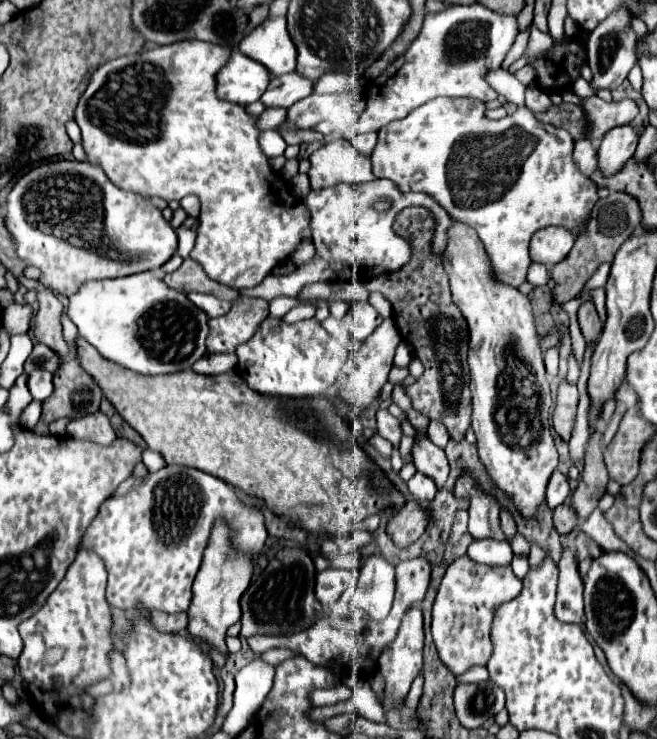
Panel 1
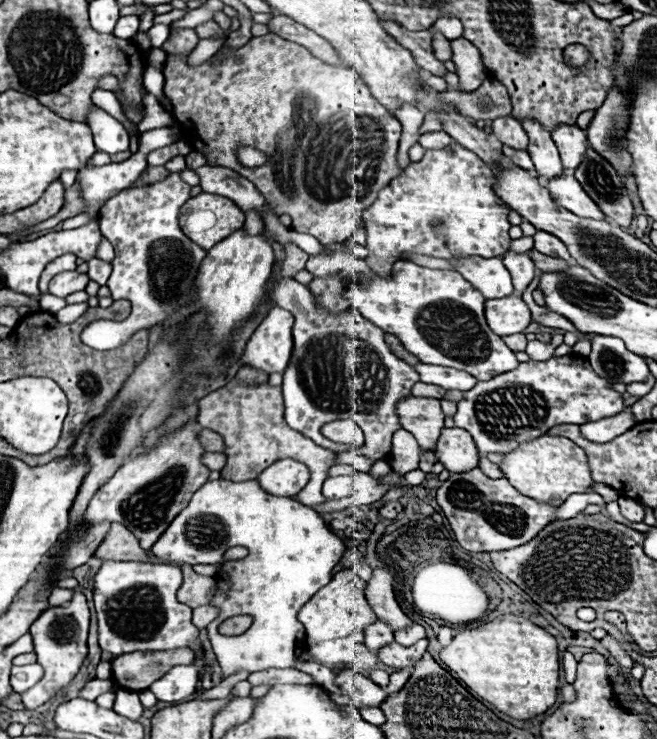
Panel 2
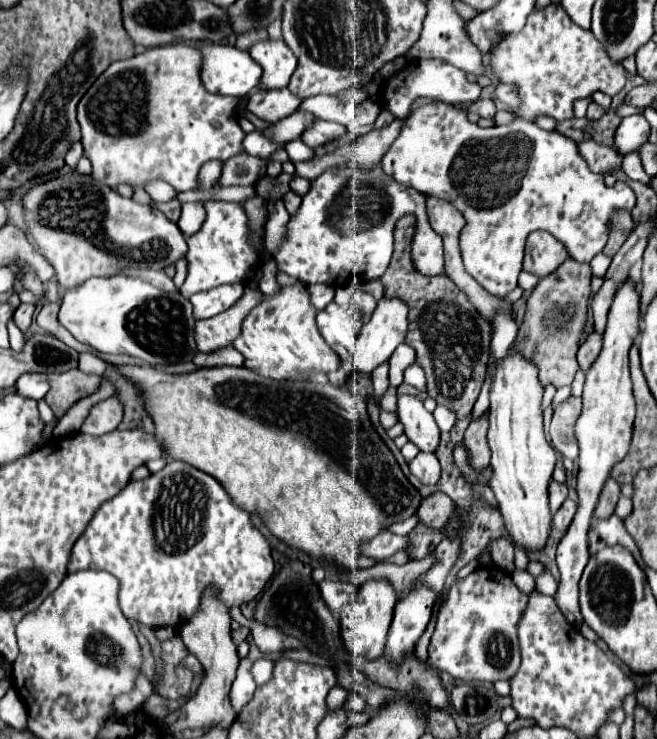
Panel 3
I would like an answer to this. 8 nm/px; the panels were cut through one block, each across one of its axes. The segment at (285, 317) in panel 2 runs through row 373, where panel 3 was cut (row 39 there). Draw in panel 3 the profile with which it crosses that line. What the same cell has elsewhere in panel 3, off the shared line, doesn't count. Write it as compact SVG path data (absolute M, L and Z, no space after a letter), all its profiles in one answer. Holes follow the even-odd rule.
M266 38L262 42L256 42L250 46L248 54L254 58L256 64L260 64L262 80L260 88L284 88L288 86L288 80L292 72L296 70L296 56L290 52L290 48L284 44L284 40L272 40Z

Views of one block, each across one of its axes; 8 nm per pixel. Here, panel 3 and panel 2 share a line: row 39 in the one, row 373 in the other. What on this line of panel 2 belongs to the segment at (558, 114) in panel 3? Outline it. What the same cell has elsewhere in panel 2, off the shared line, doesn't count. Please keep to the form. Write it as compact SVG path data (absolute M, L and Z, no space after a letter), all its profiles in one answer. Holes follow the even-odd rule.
M566 354L560 358L552 356L546 362L528 360L512 372L478 382L472 390L464 392L464 400L458 402L454 424L472 434L480 454L504 454L528 438L544 436L552 426L596 422L612 418L622 410L622 394L614 392L610 382L594 374L584 356Z

